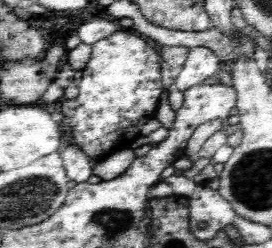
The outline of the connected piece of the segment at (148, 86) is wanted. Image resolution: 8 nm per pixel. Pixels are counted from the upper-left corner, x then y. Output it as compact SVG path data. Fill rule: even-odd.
M117 30L115 36L95 42L91 46L91 58L83 68L83 76L77 98L61 102L63 126L69 128L71 142L85 154L85 158L95 166L105 162L119 150L129 150L131 142L137 138L131 134L133 122L139 118L155 116L159 98L163 92L161 64L157 46L147 38L131 32Z

